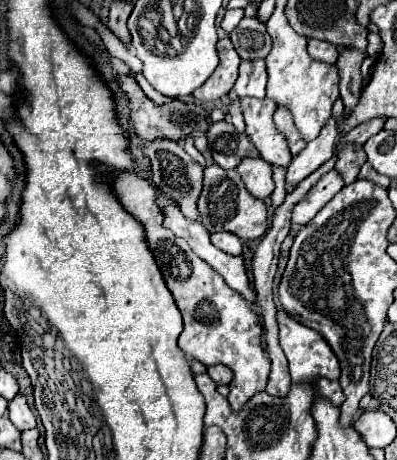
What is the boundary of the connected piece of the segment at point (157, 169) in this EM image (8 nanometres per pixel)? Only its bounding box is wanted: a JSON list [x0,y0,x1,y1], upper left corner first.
[144,141,204,221]

